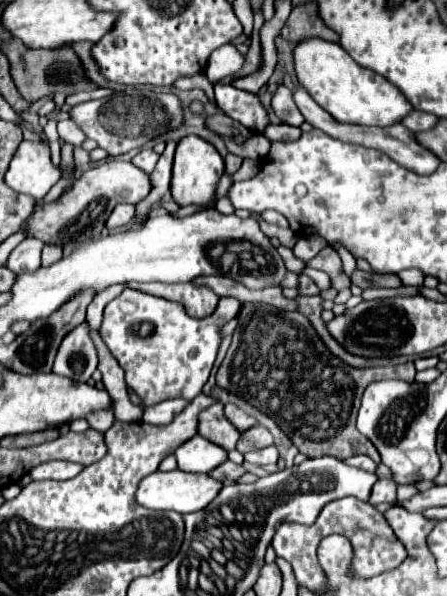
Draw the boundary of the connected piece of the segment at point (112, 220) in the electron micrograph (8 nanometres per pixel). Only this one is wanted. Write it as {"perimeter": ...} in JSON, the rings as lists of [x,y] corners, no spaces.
{"perimeter":[[[119,203],[117,209],[113,209],[113,213],[109,215],[107,219],[107,229],[109,231],[115,231],[115,229],[121,229],[123,225],[127,225],[131,221],[131,217],[135,215],[135,205],[129,205],[129,203]]]}

